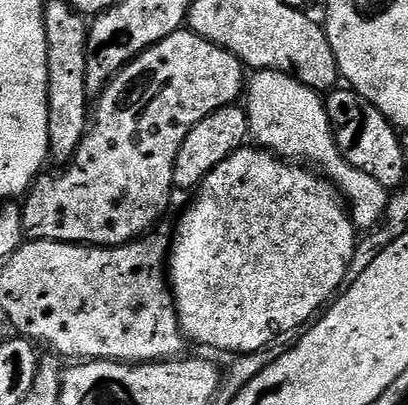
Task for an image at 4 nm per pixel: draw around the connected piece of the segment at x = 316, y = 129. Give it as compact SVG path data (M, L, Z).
M259 70L248 79L247 98L248 94L249 132L260 149L276 154L282 160L308 164L320 171L348 199L347 206L354 226L373 226L380 220L385 210L387 192L379 180L371 180L367 172L359 172L341 155L333 139L333 129L322 95L318 91L307 88L297 78L282 74L280 70Z

